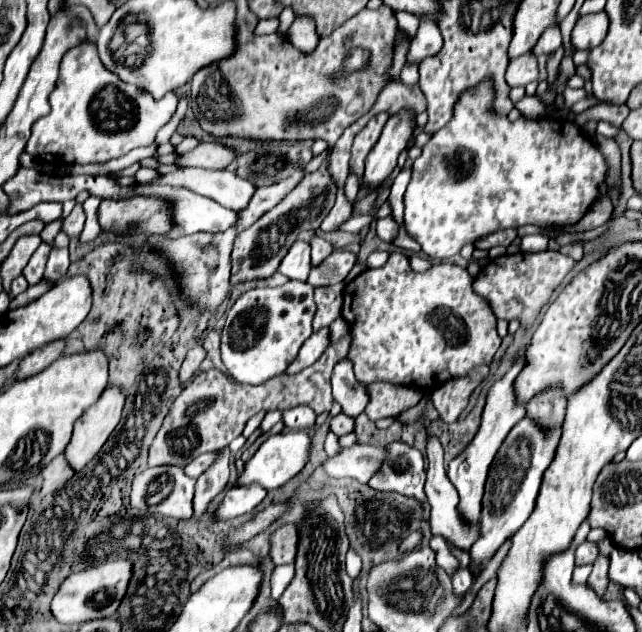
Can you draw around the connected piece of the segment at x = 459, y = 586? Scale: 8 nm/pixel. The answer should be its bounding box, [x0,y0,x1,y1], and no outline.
[452,568,474,595]

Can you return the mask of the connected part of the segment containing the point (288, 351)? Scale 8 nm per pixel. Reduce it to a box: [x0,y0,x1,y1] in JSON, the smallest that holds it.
[220,280,316,386]

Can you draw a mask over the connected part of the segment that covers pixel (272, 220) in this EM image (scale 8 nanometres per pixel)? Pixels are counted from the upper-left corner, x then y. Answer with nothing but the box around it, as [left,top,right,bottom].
[230,158,338,284]

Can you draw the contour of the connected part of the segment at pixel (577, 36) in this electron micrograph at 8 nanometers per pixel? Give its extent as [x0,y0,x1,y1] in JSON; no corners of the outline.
[570,12,608,50]

